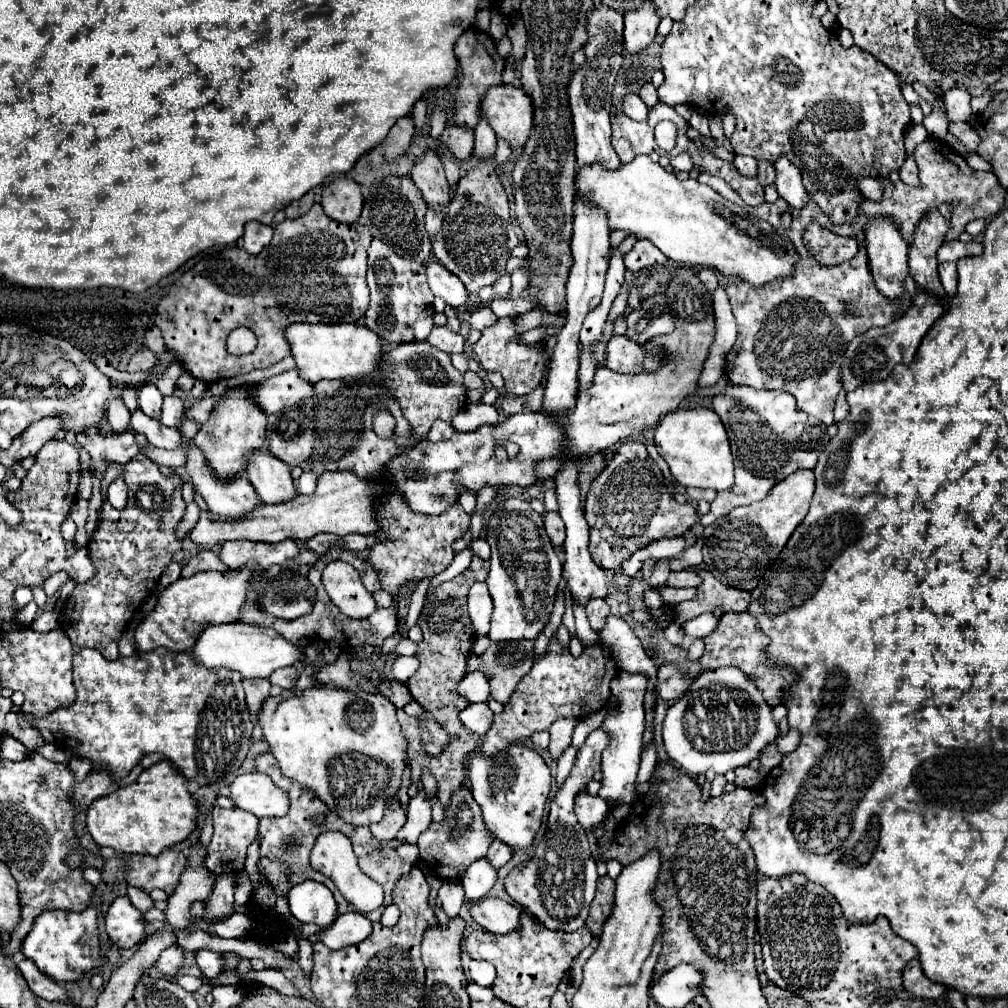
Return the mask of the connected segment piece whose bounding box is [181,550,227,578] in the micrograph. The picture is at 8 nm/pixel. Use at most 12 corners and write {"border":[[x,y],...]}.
{"border":[[201,550],[183,566],[181,576],[227,570],[213,550]]}

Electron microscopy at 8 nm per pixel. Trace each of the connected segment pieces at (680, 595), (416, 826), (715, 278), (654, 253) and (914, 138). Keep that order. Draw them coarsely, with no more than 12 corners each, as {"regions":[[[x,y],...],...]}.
{"regions":[[[656,587],[664,603],[693,600],[696,588]],[[423,786],[409,800],[399,842],[417,842],[431,822],[431,802]],[[699,270],[699,280],[709,292],[719,286],[715,270]],[[639,240],[625,254],[629,272],[647,268],[647,264],[665,264],[655,244]],[[911,124],[905,132],[905,148],[913,156],[927,138],[923,124]]]}

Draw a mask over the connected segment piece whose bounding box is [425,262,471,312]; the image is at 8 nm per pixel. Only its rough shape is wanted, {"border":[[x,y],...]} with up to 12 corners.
{"border":[[427,262],[429,288],[459,312],[469,310],[469,294],[457,276]]}

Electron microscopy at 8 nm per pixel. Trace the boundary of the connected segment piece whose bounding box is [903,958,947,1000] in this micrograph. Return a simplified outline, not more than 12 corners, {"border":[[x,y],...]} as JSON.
{"border":[[917,958],[903,968],[903,988],[919,998],[937,1000],[943,984],[931,982]]}

